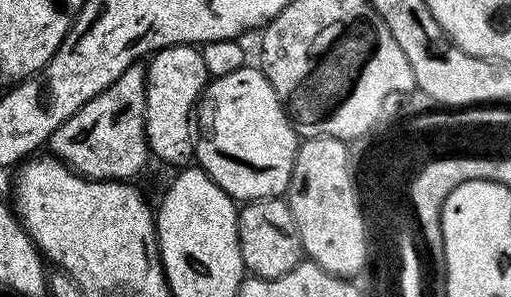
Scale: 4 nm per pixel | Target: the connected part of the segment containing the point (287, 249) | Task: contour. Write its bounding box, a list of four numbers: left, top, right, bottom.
[238,197,304,279]

